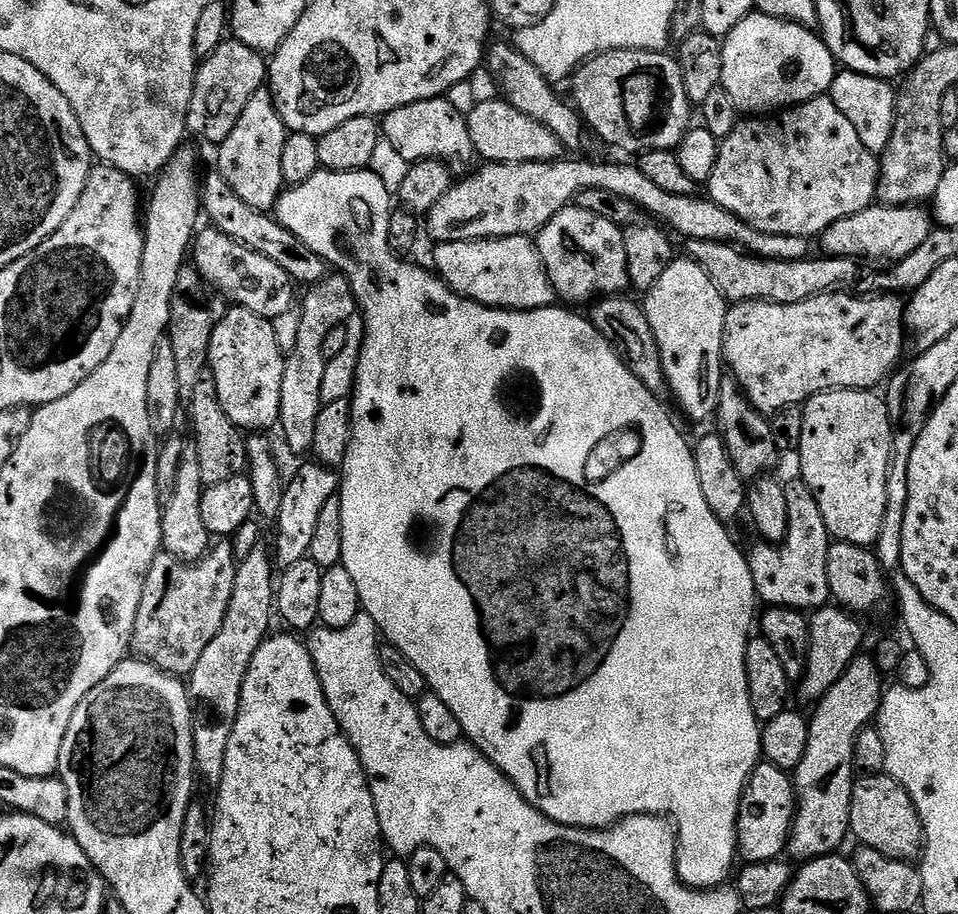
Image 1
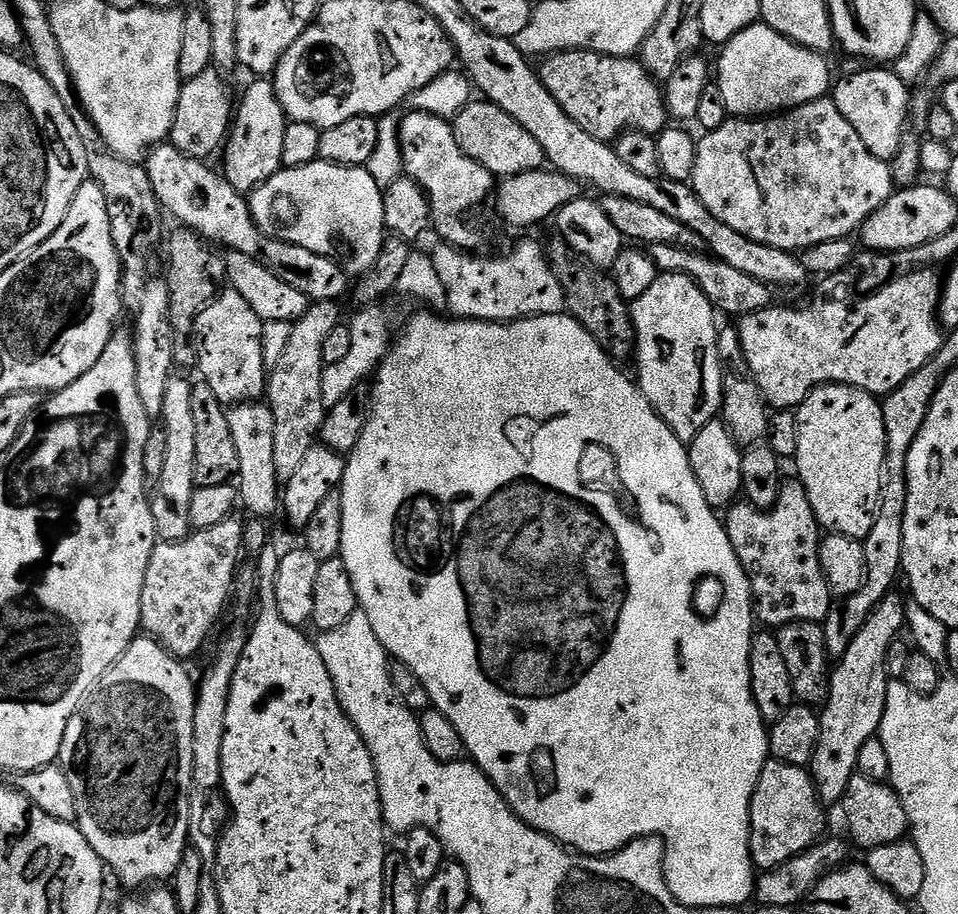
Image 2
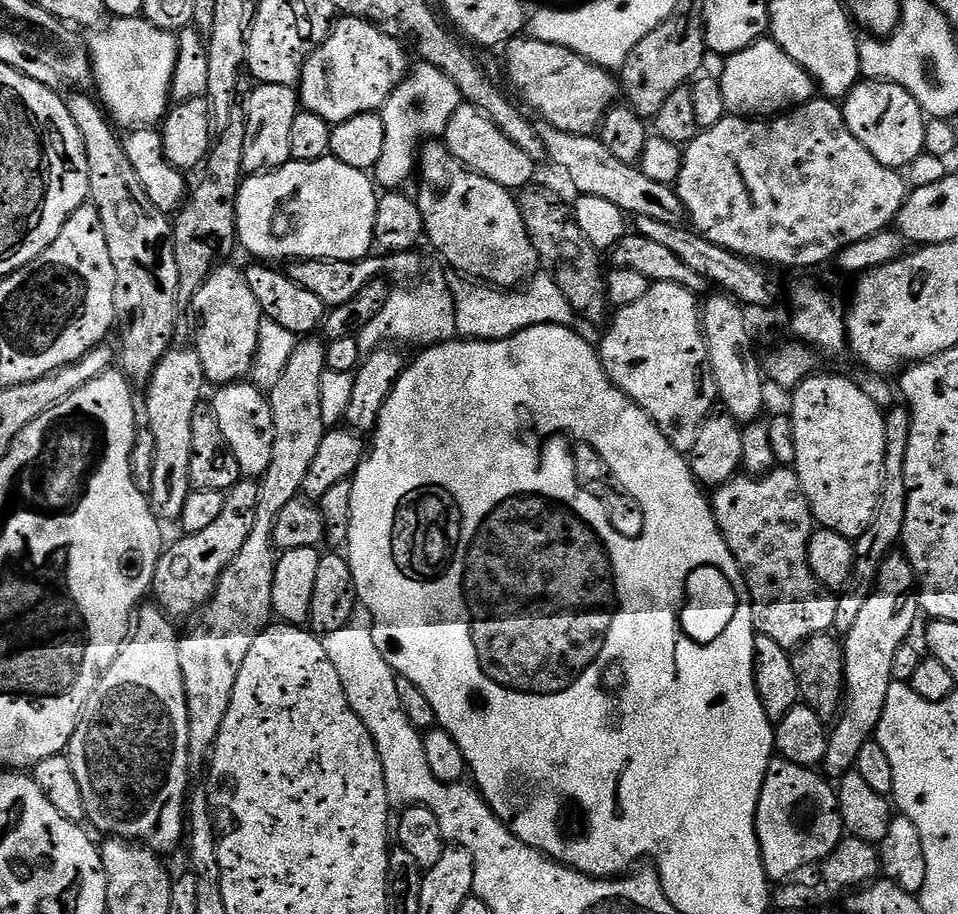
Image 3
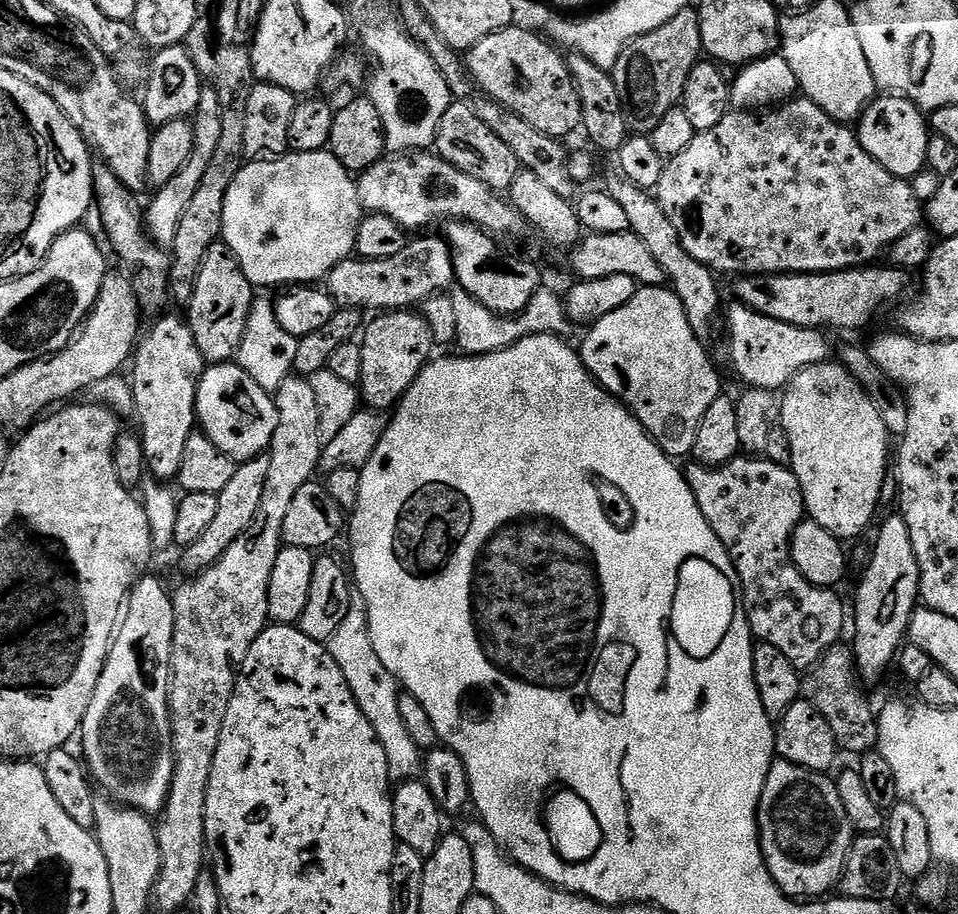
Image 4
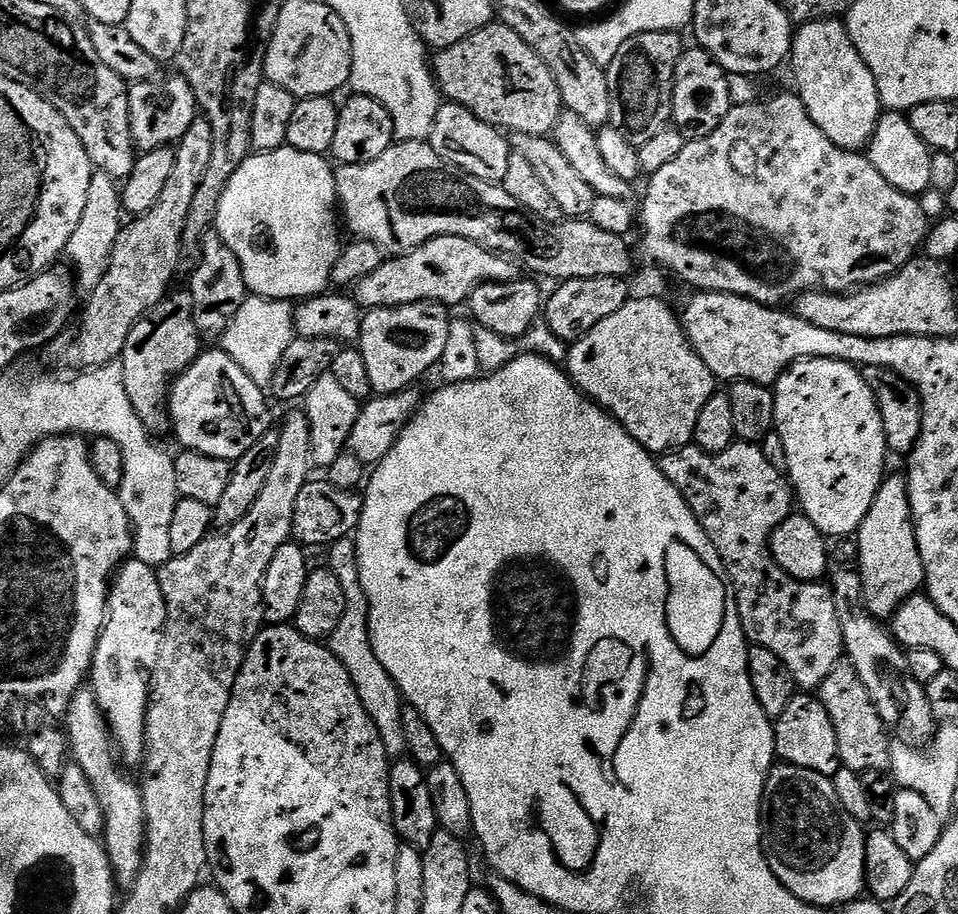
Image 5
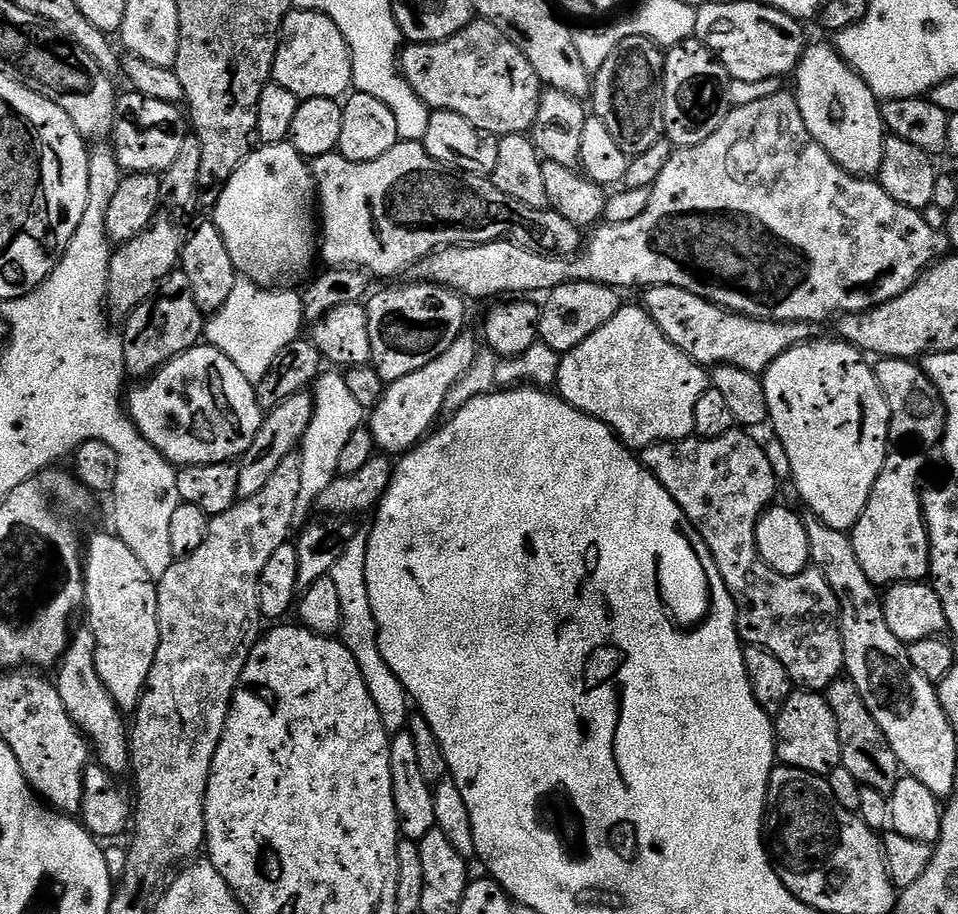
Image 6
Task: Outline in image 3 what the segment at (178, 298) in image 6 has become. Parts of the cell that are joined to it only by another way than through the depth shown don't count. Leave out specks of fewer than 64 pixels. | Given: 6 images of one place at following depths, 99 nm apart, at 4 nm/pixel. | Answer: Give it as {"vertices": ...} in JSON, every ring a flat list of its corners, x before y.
{"vertices":[[173,347,154,370,148,387,143,393,142,412,148,415,146,427,154,434,154,479,147,492,148,504,156,519,161,522,179,521,182,506,192,492,190,482,190,446,194,410,202,402,200,396,206,389,202,362,191,347]]}

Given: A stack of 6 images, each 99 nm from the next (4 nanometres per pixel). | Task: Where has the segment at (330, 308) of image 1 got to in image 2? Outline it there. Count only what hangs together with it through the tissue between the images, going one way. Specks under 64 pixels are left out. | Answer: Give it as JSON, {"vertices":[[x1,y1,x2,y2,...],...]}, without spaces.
{"vertices":[[337,301,312,302,302,318,292,324,290,343,282,358,268,374,266,403,274,414,274,470,281,482,288,481,312,444,317,443,320,428,324,425,326,409,322,402,323,362,322,346,334,328,342,324,341,305]]}

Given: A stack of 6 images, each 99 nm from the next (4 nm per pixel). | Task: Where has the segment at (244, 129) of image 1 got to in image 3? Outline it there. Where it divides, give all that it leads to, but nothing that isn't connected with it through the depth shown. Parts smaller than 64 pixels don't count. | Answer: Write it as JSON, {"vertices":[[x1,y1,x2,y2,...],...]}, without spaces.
{"vertices":[[257,83,256,89,248,96,248,101,243,101,242,112,244,125,246,126,246,150,242,154,242,166,245,173,255,174,266,172,274,168,281,168,292,159,290,154,290,130,294,127,296,113,301,111,298,92,295,87,286,84,262,84]]}

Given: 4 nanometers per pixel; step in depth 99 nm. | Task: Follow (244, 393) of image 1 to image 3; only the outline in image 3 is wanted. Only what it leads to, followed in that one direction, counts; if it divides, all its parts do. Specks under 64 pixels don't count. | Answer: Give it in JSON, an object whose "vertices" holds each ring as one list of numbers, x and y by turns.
{"vertices":[[224,262,213,268,206,282,195,292,190,301,192,316,196,319,196,344,194,350,202,362,204,379,209,385,223,386,243,381,252,371,254,354,258,350,258,330,266,318,260,308,258,298,254,298,254,290,246,282,244,272,236,269,232,262]]}

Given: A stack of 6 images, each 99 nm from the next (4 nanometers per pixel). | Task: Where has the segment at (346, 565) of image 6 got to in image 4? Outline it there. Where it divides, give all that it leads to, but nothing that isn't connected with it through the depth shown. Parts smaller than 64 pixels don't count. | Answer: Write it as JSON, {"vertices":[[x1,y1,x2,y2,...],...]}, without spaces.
{"vertices":[[353,591,350,614,346,614,346,622,334,630,326,647,334,662,338,662,338,670,342,670,346,686,350,686,350,694,354,694,354,702,358,702,362,714,366,714,366,722,374,726,374,734,378,734,378,742,382,742,382,750,386,750,389,781,403,782,419,777,422,772,422,749,414,746,414,741,410,739,406,725,402,722,402,714,398,711,398,698,402,689,390,670,382,666,382,661,374,650,374,642,370,642,368,611,360,592]]}

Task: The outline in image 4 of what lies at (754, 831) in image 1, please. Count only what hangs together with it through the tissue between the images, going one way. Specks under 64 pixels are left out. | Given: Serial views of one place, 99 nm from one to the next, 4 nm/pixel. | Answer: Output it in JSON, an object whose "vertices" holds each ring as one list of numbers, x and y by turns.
{"vertices":[[779,758,773,760,770,766,770,774,766,778,766,786,762,790,760,808,756,812,756,825,760,828,760,849,764,855,766,866,774,878,774,882,790,898,824,898,829,895,831,888,835,889,840,883,840,876,848,861,848,855,852,849,854,829,850,818,846,818,846,809,842,807,842,798,838,798,835,779,829,778,823,772,811,772,802,766,794,766,794,762,786,762]]}

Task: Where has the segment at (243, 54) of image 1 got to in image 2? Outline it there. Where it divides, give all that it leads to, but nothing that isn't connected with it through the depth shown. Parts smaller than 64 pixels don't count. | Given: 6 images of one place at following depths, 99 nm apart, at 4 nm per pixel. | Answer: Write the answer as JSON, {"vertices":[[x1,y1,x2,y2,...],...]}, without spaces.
{"vertices":[[210,67,198,78,183,81,170,142,184,156,207,161,208,156,225,147,234,119,234,96,232,100,232,92,223,79,227,80,215,67]]}

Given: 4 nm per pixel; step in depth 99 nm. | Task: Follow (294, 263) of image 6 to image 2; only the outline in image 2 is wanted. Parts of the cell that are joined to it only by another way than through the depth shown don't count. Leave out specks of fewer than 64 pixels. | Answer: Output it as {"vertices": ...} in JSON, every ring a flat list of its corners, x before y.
{"vertices":[[316,159,301,168,281,167,266,183,251,193,252,217,267,236,306,246,314,254,328,256,344,267,349,277,359,278,378,262,384,249,386,229,383,214,384,194,378,182,370,178,367,167,344,168,341,164,327,164]]}

